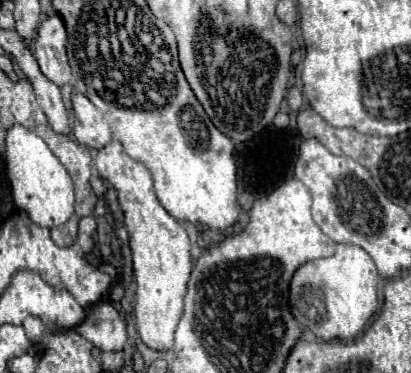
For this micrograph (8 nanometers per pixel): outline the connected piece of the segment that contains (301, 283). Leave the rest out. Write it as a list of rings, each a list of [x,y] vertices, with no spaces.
[[[338,245],[332,257],[308,261],[292,277],[290,307],[300,325],[318,339],[354,339],[378,309],[378,271],[372,257],[358,245]]]

